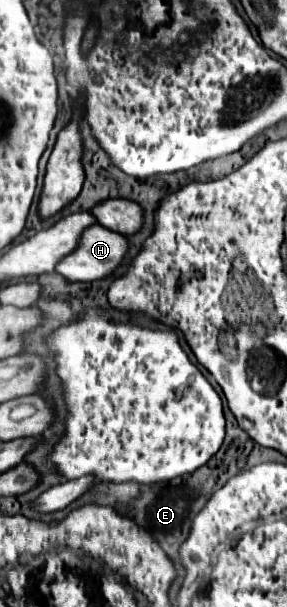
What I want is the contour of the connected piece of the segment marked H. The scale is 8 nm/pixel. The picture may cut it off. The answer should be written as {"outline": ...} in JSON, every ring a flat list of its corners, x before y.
{"outline":[[91,224,83,230,83,234,79,238,79,246,55,264,55,272,61,274,63,278,67,278,69,282,93,282,93,280,99,280,99,278,111,274,123,260,125,252,127,252,127,240,123,234,107,230,99,224]]}

